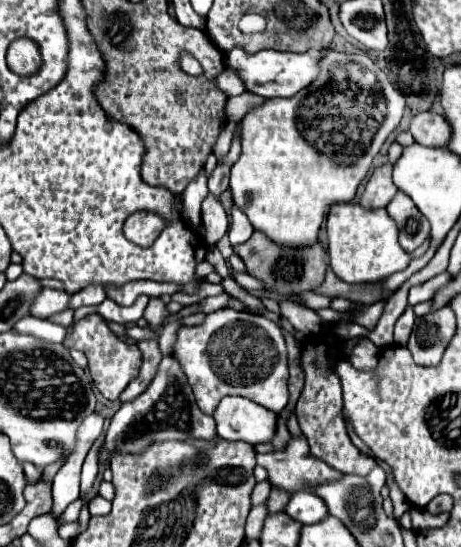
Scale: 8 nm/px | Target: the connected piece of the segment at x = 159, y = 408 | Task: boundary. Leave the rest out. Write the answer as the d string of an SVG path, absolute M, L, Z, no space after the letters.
M166 355L162 357L158 373L150 383L148 391L144 391L134 401L124 403L111 419L104 443L98 453L98 461L102 463L110 461L114 453L140 455L142 451L146 451L146 447L150 447L150 443L188 441L188 439L204 439L204 441L218 439L216 423L212 417L204 415L198 409L192 397L192 389L186 381L186 375L178 367L176 359L172 355Z

